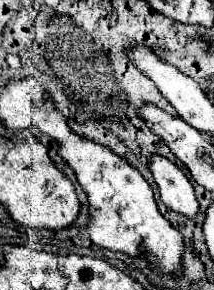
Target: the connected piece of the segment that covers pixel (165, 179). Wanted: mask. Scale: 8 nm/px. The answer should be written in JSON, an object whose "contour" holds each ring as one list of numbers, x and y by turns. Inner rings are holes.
{"contour":[[152,155,150,171,160,189,160,197,164,205,186,217,196,217,198,199,196,199,192,183,182,173,182,169,160,155]]}

